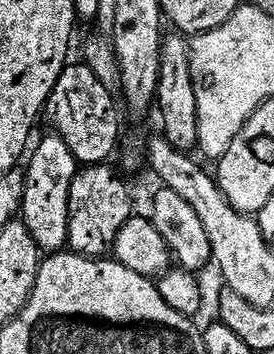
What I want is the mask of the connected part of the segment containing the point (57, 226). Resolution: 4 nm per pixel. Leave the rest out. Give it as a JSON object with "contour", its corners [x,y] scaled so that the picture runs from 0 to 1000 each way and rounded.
{"contour":[[[212,381],[164,390],[124,421],[128,412],[91,455],[77,621],[146,706],[215,709],[245,692],[245,579],[259,571],[252,540],[281,486],[281,458],[245,401]]]}

